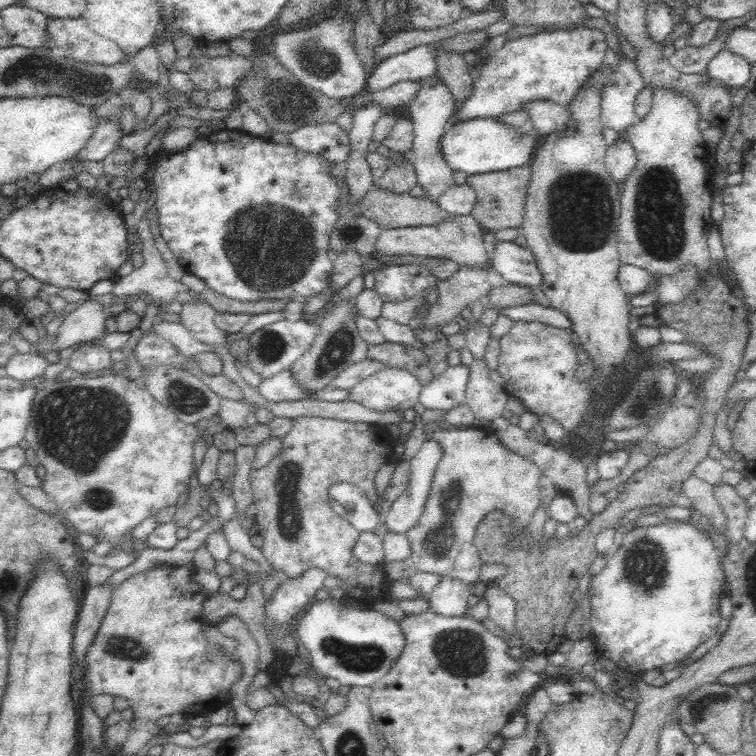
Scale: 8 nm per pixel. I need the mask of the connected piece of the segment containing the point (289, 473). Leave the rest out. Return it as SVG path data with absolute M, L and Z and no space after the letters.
M300 416L293 419L293 428L282 441L282 449L270 463L260 470L250 472L253 503L257 508L253 521L258 523L258 534L264 539L264 545L260 549L270 562L271 568L286 573L288 578L298 578L308 569L318 568L326 571L328 576L337 577L338 585L344 590L344 594L354 598L389 597L392 582L380 568L360 562L352 554L352 547L358 542L361 533L332 510L328 504L328 497L329 488L334 482L352 482L364 491L372 504L377 505L374 478L383 464L393 460L392 438L383 428L371 424L318 416Z

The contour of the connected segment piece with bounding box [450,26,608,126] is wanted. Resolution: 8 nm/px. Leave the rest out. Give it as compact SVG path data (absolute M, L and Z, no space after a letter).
M577 27L576 29L556 29L553 32L526 35L516 40L508 40L493 56L481 59L478 64L479 76L473 86L472 94L463 102L456 116L450 118L450 126L457 122L475 118L494 118L500 114L523 110L525 104L532 101L550 100L562 106L573 103L576 91L585 83L587 78L602 64L608 50L607 38L596 28Z

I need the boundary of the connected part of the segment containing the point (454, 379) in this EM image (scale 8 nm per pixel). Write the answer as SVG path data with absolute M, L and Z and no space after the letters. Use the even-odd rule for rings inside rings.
M463 364L449 366L443 373L434 375L430 384L426 384L421 388L419 402L425 409L435 412L436 415L439 411L452 412L452 409L456 408L456 406L465 404L465 390L468 379L469 366L464 366Z

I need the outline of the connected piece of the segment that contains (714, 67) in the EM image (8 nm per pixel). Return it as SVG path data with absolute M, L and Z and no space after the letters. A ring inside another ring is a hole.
M724 49L710 60L705 72L709 78L725 86L740 87L748 82L751 66L746 59Z

